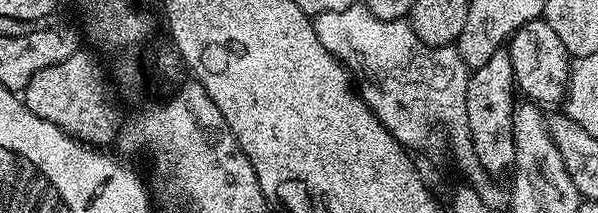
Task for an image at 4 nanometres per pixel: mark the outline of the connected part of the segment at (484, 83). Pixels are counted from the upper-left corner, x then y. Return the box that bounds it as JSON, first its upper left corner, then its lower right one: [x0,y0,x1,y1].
[465,49,517,176]

